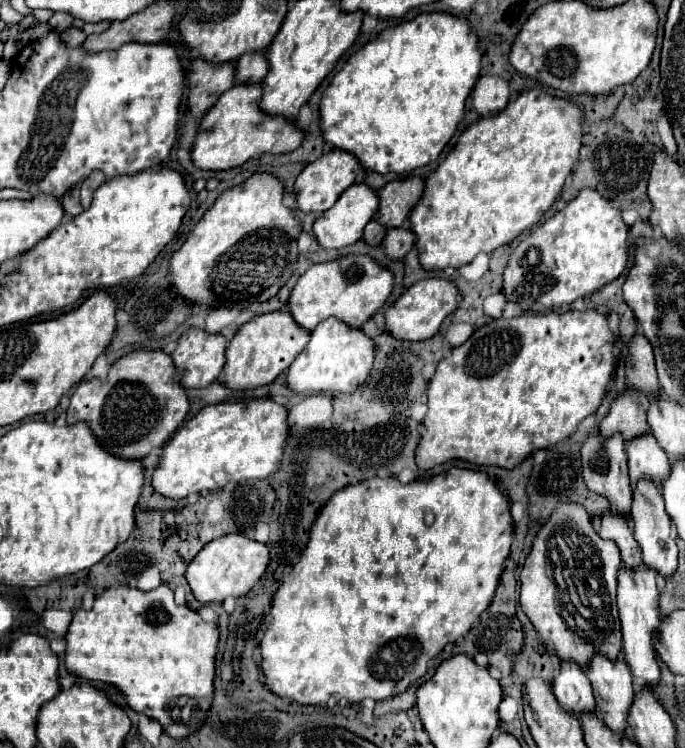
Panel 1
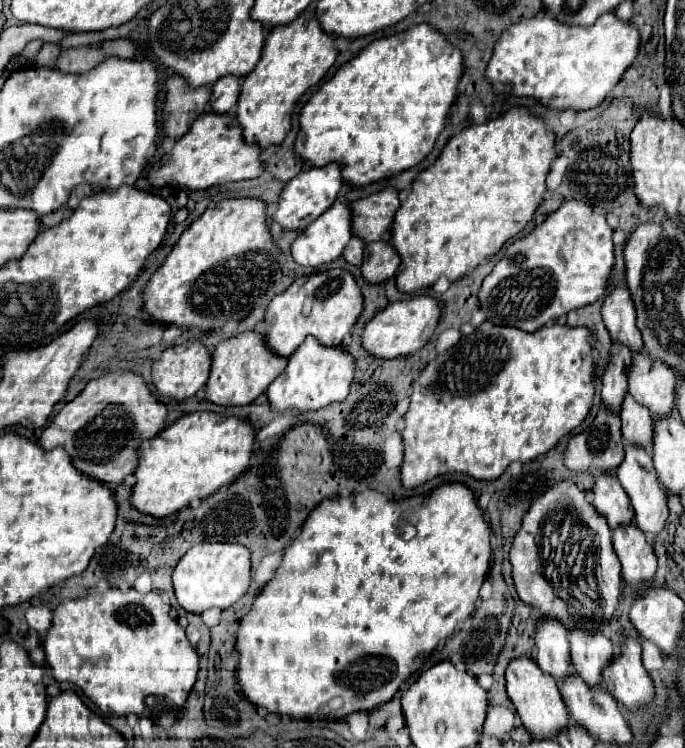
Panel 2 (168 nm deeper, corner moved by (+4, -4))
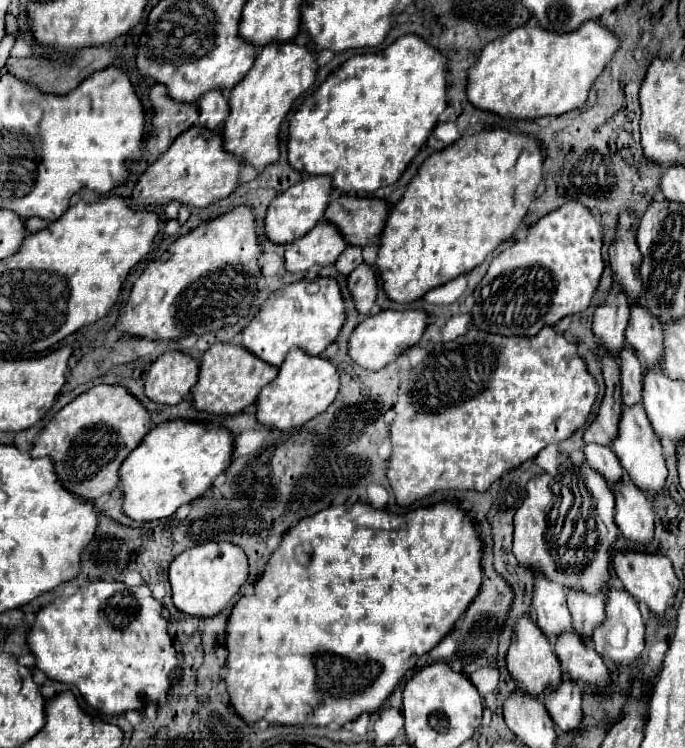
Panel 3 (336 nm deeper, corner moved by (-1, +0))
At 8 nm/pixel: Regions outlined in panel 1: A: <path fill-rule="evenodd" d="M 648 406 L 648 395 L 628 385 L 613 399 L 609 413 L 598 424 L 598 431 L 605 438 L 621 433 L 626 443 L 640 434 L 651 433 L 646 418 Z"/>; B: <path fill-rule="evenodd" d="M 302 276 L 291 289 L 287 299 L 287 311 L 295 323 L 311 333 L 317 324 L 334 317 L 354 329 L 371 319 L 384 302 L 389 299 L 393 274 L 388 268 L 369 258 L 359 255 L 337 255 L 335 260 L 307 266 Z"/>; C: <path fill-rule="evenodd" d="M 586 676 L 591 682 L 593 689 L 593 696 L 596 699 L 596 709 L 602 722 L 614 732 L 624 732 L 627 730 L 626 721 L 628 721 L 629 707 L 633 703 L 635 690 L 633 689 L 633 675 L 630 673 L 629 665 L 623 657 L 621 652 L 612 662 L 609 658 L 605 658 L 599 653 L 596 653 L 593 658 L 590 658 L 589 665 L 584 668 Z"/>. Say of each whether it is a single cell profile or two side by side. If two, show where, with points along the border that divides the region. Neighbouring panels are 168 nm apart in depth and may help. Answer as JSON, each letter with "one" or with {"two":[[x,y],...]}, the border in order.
{"A":"one","B":"one","C":"one"}

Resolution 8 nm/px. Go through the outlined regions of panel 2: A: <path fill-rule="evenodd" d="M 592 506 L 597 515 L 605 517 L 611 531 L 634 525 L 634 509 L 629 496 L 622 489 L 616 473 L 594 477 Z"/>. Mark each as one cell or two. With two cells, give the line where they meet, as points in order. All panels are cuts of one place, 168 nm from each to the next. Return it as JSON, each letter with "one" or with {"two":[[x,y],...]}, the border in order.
{"A":"one"}

